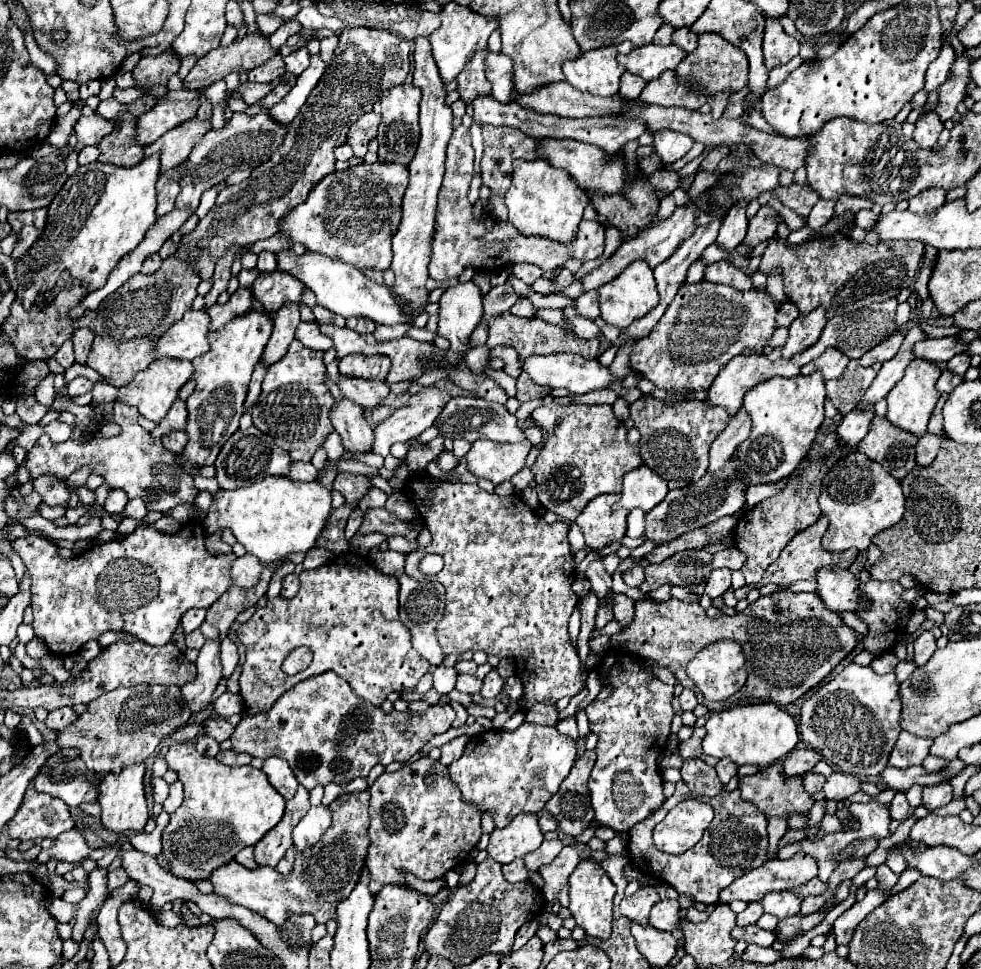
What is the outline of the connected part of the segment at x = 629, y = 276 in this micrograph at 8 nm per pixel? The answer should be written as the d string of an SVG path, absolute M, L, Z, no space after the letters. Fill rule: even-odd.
M634 261L630 267L626 267L626 271L622 271L622 275L618 275L614 281L598 289L598 299L600 299L600 313L606 323L616 325L620 329L630 327L636 319L640 319L658 305L658 289L650 265Z

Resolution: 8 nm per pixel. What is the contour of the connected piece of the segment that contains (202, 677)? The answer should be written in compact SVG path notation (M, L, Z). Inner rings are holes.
M206 641L200 649L200 655L196 659L198 677L182 687L182 697L186 707L192 713L202 713L210 707L212 693L216 691L216 685L222 677L222 663L220 663L220 643L218 641Z

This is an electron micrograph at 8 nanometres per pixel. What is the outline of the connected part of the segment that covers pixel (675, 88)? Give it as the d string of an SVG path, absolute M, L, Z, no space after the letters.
M664 71L658 79L648 81L638 99L662 107L684 107L684 109L698 109L708 101L706 95L696 93L694 89L688 91L688 87L674 77L674 71Z

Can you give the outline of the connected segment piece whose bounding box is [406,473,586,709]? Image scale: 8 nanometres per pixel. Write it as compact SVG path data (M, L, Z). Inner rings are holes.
M428 473L408 483L408 499L414 503L424 525L432 533L432 543L406 555L406 575L418 581L438 581L446 587L446 609L438 623L436 637L444 655L456 655L466 651L486 651L486 655L512 657L516 661L516 673L524 683L522 709L532 703L556 703L564 695L576 695L580 683L586 681L586 671L580 669L576 647L568 639L568 620L580 598L572 591L574 553L568 543L568 525L548 525L538 517L516 493L500 497L498 493L486 493L476 483L444 483L430 479ZM426 553L440 553L444 557L444 569L438 575L422 575L418 561Z

